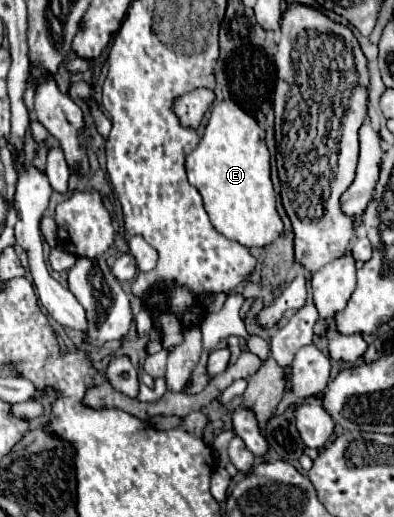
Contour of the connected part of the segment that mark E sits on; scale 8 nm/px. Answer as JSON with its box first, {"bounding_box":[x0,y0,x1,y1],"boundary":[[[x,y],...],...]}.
{"bounding_box":[184,101,284,247],"boundary":[[[222,101],[222,103],[214,105],[206,131],[204,131],[198,147],[186,155],[184,167],[186,167],[190,185],[196,187],[196,191],[202,195],[204,209],[214,225],[214,229],[220,235],[224,235],[226,239],[232,239],[244,247],[264,247],[282,235],[284,225],[276,211],[276,195],[274,195],[274,187],[270,181],[270,153],[264,143],[264,129],[256,123],[256,119],[252,115],[238,109],[238,105],[234,105],[234,101]]]}

